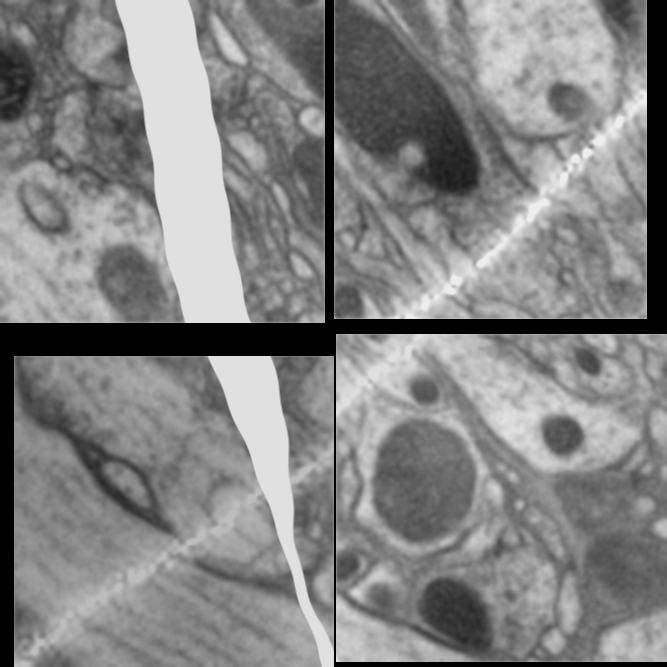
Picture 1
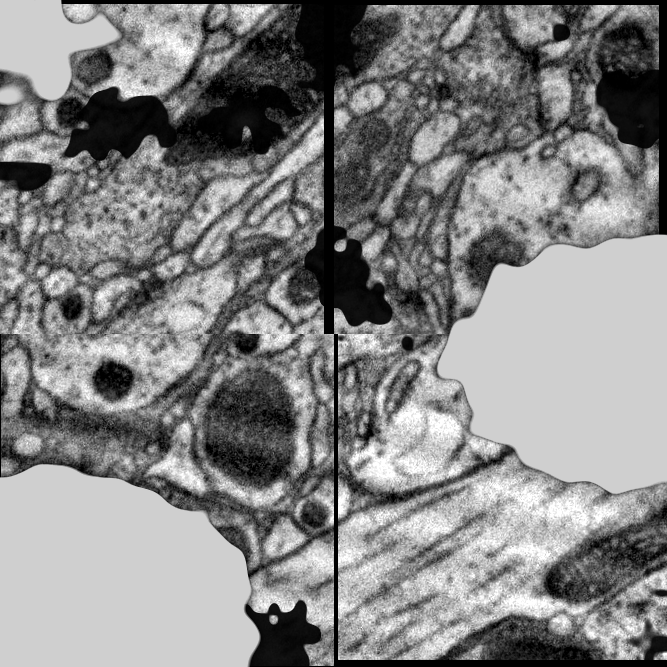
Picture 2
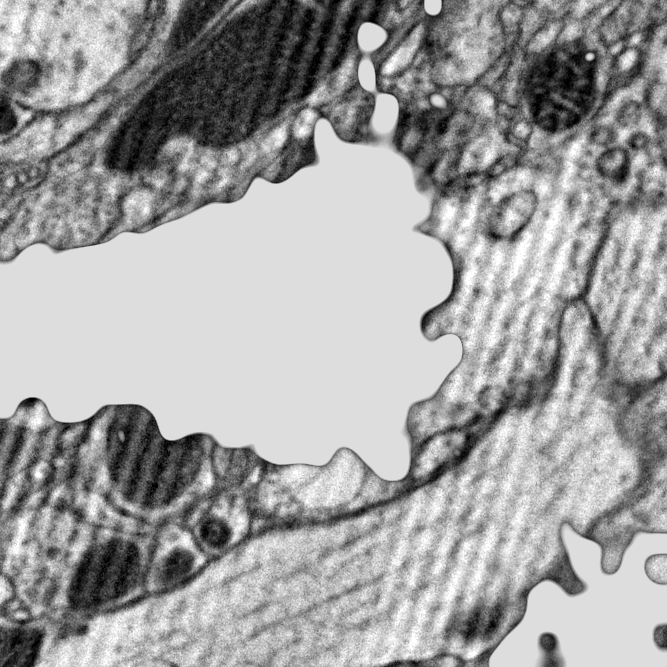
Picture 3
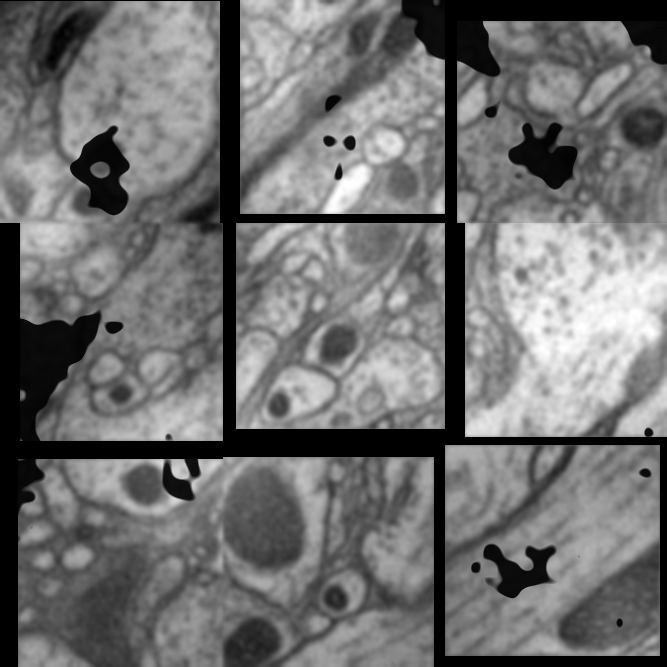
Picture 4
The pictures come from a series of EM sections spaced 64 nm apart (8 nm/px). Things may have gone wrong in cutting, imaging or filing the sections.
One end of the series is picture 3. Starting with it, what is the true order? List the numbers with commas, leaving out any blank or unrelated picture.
3, 1, 2, 4

